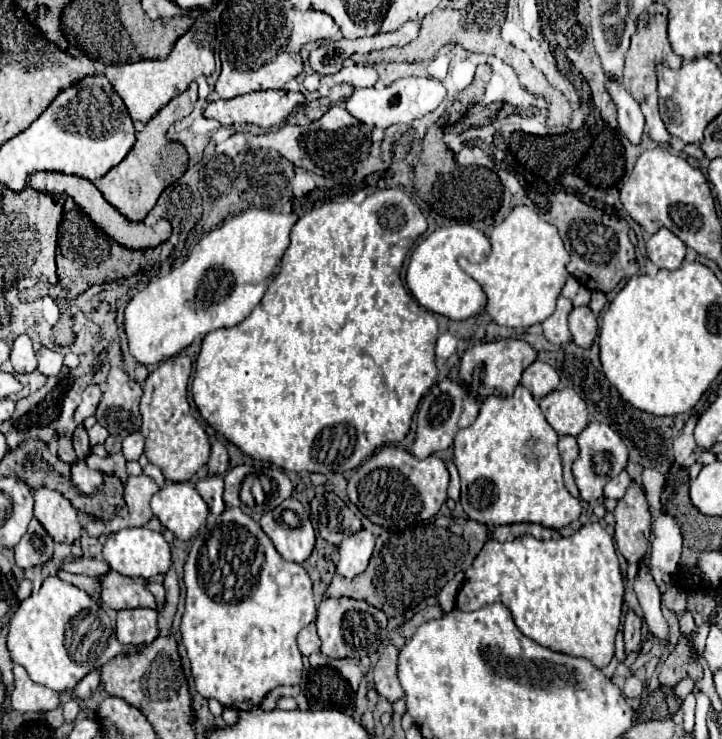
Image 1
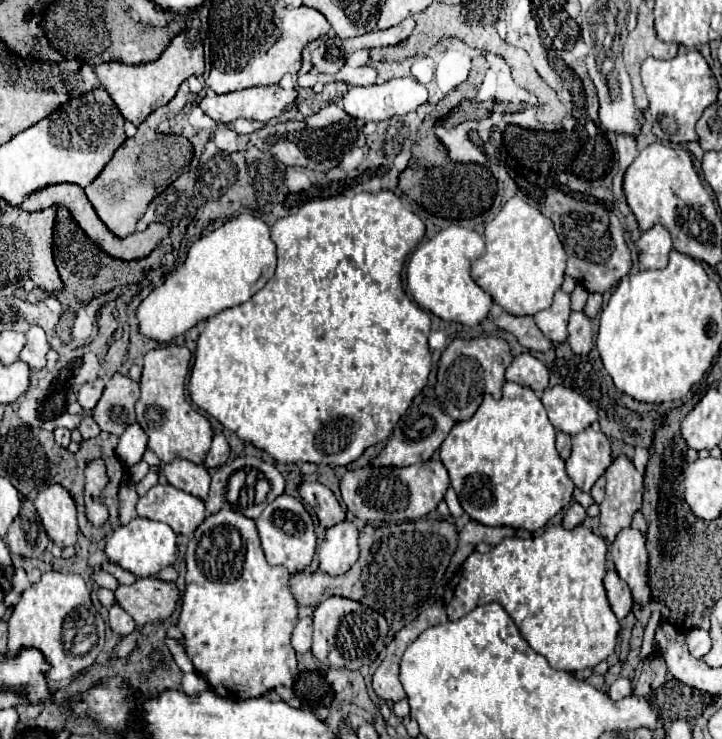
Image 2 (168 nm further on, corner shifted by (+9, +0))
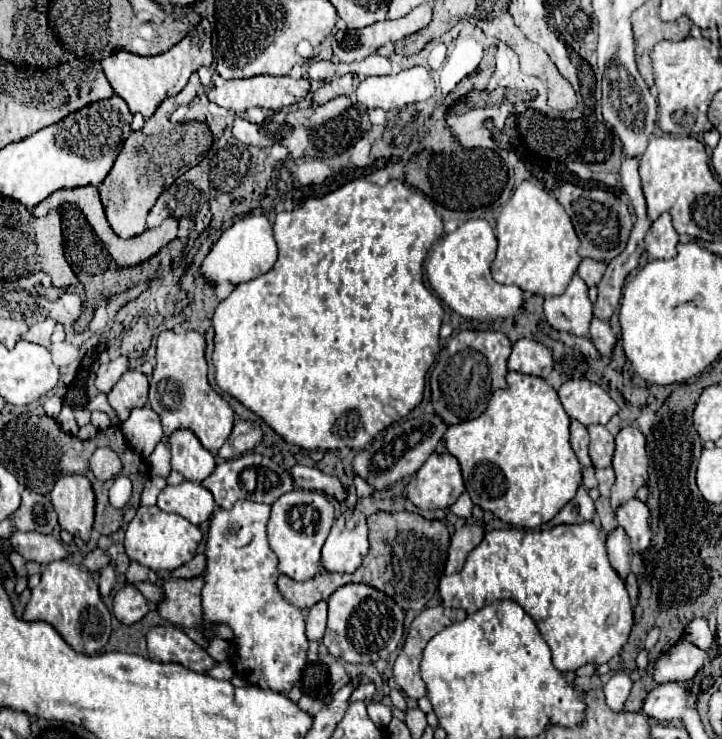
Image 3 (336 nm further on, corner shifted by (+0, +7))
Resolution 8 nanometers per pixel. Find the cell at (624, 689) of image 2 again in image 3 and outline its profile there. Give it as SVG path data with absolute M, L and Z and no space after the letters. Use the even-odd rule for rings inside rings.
M616 673L610 677L610 681L604 685L604 695L606 695L606 705L612 711L622 711L628 695L632 689L632 679L628 673Z

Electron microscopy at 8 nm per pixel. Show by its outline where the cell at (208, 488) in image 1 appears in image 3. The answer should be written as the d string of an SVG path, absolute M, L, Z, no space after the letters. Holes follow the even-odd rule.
M176 429L176 433L164 437L164 443L170 443L172 471L182 473L184 479L200 483L214 471L214 455L202 447L200 439L190 429Z

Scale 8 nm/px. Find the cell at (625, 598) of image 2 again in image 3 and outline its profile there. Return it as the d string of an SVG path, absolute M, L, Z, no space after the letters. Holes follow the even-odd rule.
M616 527L616 529L608 531L606 549L608 549L608 557L610 557L612 567L618 571L618 575L622 579L626 579L626 575L630 573L632 547L630 547L630 541L628 541L628 535L624 533L624 529Z

